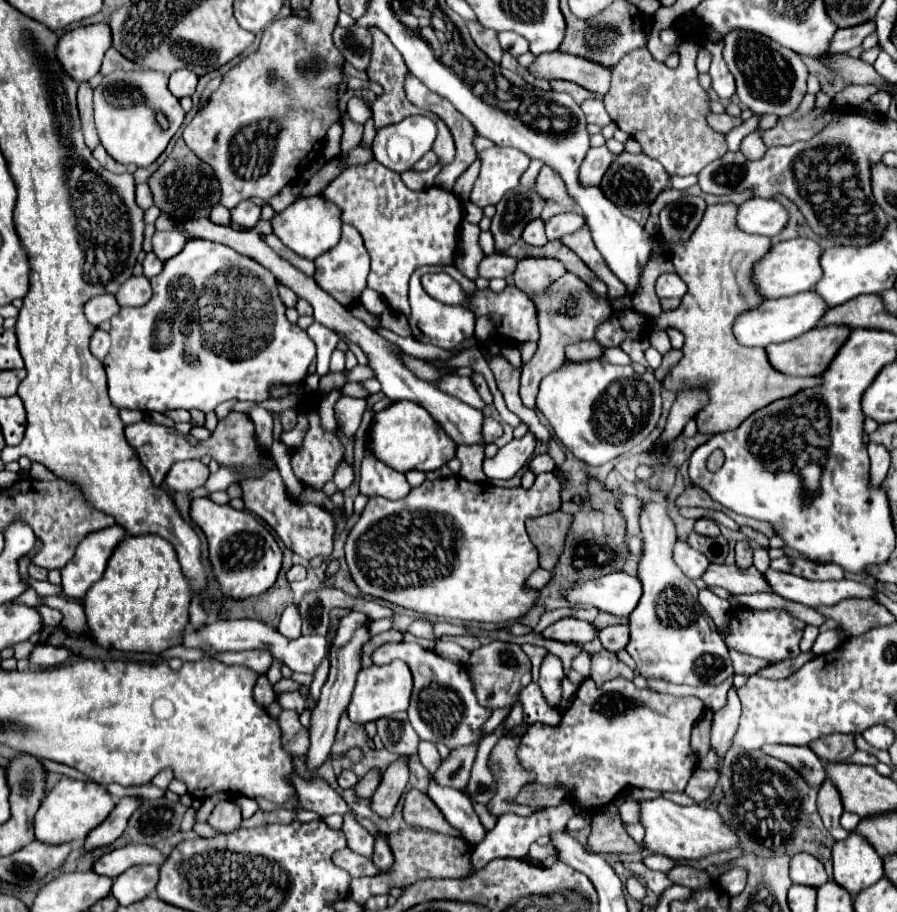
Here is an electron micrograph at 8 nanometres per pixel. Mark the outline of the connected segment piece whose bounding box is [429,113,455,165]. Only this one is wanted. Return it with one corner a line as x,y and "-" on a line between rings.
429,113
429,117
431,117
431,119
435,121
435,125
437,125
437,139
435,139
435,143
433,143
433,151
437,153
439,163
447,165
447,163
451,163
451,161
455,159
453,135
449,135
449,127
445,127
445,123
443,123
437,115

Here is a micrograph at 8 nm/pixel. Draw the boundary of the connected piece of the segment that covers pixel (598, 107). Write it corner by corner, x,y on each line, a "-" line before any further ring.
599,97
585,99
585,101
581,103
581,109
583,109
583,113
587,115
587,121
589,121
589,123
597,123
597,125
601,125
601,127
605,127
607,123
611,123
611,119
609,119
609,115
607,115
607,111
605,111
605,107
603,107
603,101
601,101

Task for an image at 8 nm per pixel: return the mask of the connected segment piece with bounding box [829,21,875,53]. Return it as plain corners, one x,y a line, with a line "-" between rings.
861,23
857,27
849,27
849,29
837,29
833,39
831,39
831,53
849,53
851,49
859,47
863,43
863,39
875,29
875,23

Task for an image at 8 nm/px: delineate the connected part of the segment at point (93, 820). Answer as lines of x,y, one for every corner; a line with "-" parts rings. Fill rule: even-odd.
63,777
43,799
35,815
35,837
43,843
65,843
73,839
85,839
85,835
95,829
115,807
109,791
93,781
79,781

